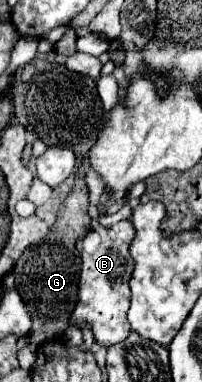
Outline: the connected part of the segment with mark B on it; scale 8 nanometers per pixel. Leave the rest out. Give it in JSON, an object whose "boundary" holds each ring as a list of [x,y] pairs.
{"boundary":[[[120,221],[114,227],[94,227],[94,235],[86,235],[78,239],[76,249],[82,257],[82,271],[78,283],[78,303],[70,317],[72,325],[90,323],[94,329],[94,337],[104,347],[120,343],[130,333],[130,323],[126,319],[126,311],[130,305],[130,275],[132,275],[132,257],[128,253],[128,245],[134,239],[132,221]]]}

